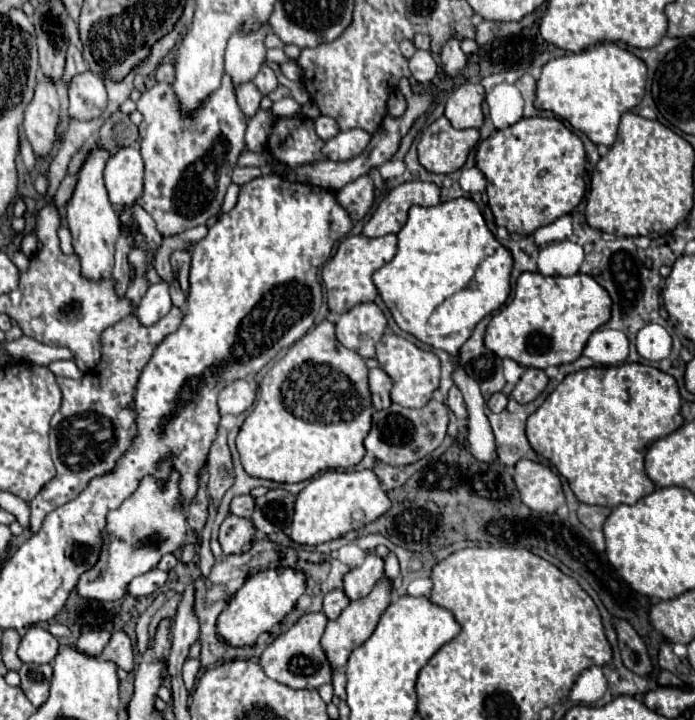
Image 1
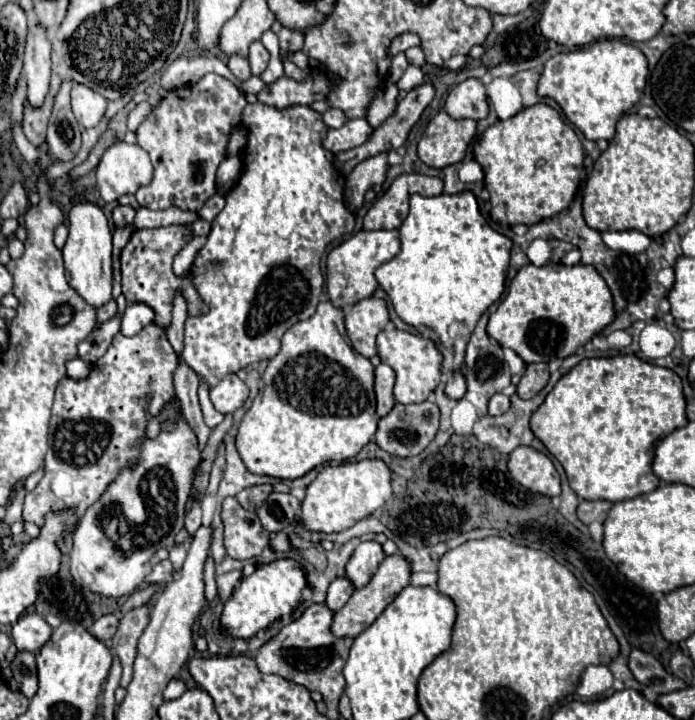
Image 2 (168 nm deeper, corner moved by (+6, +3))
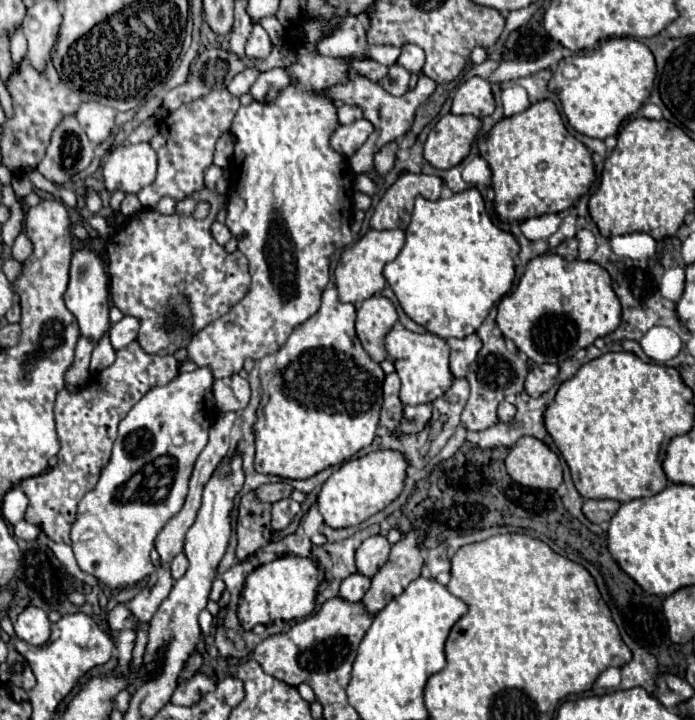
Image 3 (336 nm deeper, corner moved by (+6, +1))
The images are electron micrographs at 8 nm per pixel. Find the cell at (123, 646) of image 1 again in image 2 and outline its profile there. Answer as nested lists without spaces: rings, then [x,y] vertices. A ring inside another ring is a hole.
[[[148,604],[136,610],[130,610],[122,616],[116,634],[112,636],[112,640],[108,642],[108,648],[112,650],[114,656],[120,658],[122,662],[122,680],[120,686],[128,686],[132,680],[132,664],[136,658],[136,642],[140,638],[140,634],[144,632],[146,624],[148,624]]]

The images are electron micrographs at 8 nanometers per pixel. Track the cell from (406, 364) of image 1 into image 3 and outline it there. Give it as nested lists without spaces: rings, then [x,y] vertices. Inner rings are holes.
[[[392,328],[386,336],[386,350],[388,350],[388,358],[396,366],[396,374],[402,380],[402,390],[400,390],[402,404],[416,406],[416,404],[434,402],[436,398],[444,396],[444,392],[452,386],[454,376],[448,366],[450,348],[440,336],[430,332],[414,334],[406,328]]]

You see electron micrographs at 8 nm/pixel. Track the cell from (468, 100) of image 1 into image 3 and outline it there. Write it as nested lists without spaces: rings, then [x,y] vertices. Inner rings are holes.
[[[484,78],[466,80],[454,94],[452,114],[472,114],[476,118],[486,118],[494,112],[496,102],[490,90],[490,82]]]

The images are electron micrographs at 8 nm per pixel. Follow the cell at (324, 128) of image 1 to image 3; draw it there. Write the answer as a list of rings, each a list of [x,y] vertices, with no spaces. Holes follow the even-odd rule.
[[[344,104],[338,108],[338,120],[340,124],[350,124],[354,120],[362,118],[362,108],[360,106],[350,106],[350,104]]]

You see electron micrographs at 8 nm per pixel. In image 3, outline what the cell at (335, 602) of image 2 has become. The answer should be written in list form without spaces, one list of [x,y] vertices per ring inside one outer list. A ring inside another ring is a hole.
[[[352,574],[352,576],[348,576],[342,582],[338,596],[342,596],[348,602],[358,602],[358,600],[364,598],[364,594],[368,592],[368,588],[370,588],[370,578],[368,576],[364,576],[364,574]]]

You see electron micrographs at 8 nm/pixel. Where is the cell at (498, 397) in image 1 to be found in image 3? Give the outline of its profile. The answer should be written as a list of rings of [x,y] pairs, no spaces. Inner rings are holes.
[[[508,400],[500,402],[500,408],[498,408],[500,422],[510,422],[514,418],[514,414],[516,414],[516,406],[512,402],[508,402]]]

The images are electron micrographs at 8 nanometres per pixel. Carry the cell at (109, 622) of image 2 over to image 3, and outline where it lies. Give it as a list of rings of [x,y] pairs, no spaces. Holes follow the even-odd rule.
[[[116,604],[108,612],[108,624],[112,630],[126,630],[126,628],[136,628],[136,620],[132,612],[128,610],[128,604]]]

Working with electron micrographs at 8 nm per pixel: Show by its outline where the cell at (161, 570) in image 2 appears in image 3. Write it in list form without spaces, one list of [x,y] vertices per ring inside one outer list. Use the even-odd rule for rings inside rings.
[[[180,552],[174,560],[172,560],[172,578],[178,580],[180,576],[184,576],[184,572],[188,570],[188,558],[184,552]]]

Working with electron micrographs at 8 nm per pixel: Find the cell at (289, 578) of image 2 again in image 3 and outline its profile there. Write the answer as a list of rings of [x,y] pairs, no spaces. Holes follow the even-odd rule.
[[[282,556],[264,566],[258,566],[248,578],[238,604],[238,618],[244,630],[252,630],[256,624],[266,624],[276,618],[294,620],[304,618],[314,610],[316,588],[320,568],[312,558],[304,556]]]

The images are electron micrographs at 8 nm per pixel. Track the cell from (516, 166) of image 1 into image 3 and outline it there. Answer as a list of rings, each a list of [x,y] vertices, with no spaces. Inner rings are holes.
[[[540,100],[520,114],[502,118],[486,136],[478,140],[478,150],[480,156],[484,156],[484,160],[488,160],[492,168],[492,188],[496,192],[494,206],[502,220],[522,222],[532,216],[568,210],[576,204],[580,196],[584,196],[590,190],[592,182],[596,180],[592,154],[580,140],[576,140],[566,130],[562,116],[552,100]]]

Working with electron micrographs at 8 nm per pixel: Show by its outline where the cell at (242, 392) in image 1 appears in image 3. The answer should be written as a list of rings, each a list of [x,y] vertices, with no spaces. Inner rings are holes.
[[[232,374],[214,382],[214,396],[220,412],[244,410],[250,402],[250,384],[238,374]]]

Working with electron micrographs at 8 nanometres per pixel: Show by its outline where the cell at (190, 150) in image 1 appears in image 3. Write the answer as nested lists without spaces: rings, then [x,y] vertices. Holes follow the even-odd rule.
[[[228,90],[210,92],[208,96],[182,104],[176,112],[168,114],[158,134],[152,138],[152,148],[158,152],[158,176],[152,186],[138,192],[138,200],[144,208],[152,208],[158,204],[162,196],[172,196],[174,200],[182,200],[190,196],[194,190],[204,188],[204,170],[212,164],[212,152],[216,140],[230,130],[232,118],[240,108],[240,100],[232,96]]]

